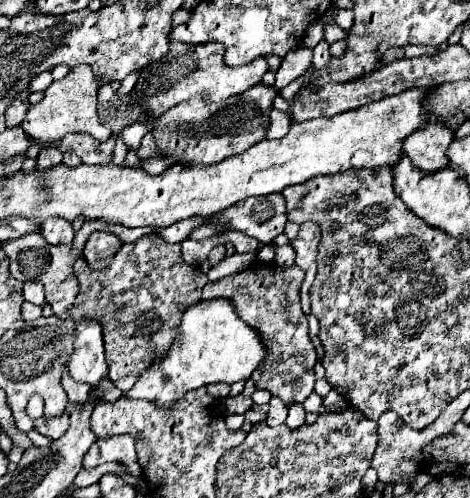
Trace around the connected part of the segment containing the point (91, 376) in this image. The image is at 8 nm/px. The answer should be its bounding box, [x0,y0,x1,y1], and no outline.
[68,319,108,387]

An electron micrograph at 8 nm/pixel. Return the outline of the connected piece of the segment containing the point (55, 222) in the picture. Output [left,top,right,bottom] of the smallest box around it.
[40,217,74,245]

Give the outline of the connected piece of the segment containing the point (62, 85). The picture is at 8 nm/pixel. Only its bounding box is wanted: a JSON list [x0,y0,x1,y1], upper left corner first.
[22,65,112,145]

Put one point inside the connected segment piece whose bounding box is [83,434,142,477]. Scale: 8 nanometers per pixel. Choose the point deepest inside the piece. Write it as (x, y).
(120, 448)

